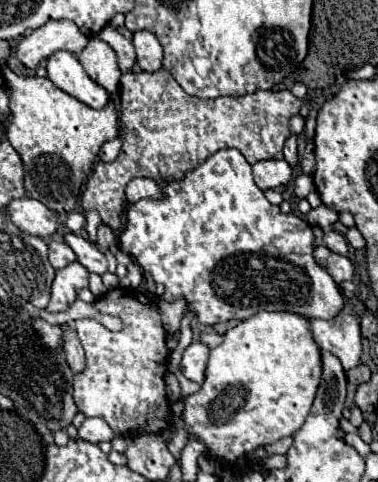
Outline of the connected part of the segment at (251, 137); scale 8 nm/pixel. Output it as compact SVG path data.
M165 70L157 72L127 72L119 80L119 96L121 96L121 118L119 118L119 138L123 148L115 162L99 162L89 176L81 206L85 212L97 210L101 214L101 222L109 224L115 232L121 228L121 210L125 208L125 186L131 178L143 176L153 180L179 180L185 176L187 170L197 168L203 160L223 148L237 148L249 164L257 160L279 160L283 158L283 144L289 136L289 118L301 110L303 100L295 98L289 90L271 92L271 90L257 90L247 96L221 96L213 100L201 100L189 96L175 78Z

